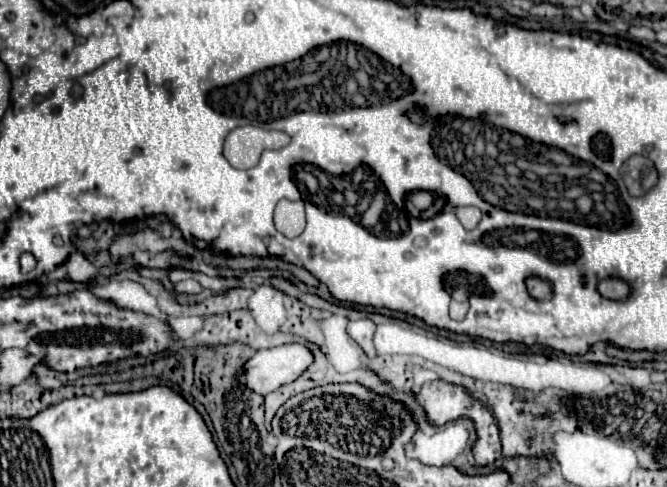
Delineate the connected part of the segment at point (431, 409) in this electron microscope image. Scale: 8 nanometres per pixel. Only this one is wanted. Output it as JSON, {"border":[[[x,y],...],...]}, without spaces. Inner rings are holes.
{"border":[[[432,380],[432,382],[426,382],[416,392],[416,402],[424,408],[426,422],[430,426],[440,426],[440,424],[446,424],[446,422],[454,422],[458,418],[468,418],[468,420],[474,422],[474,428],[476,428],[476,442],[472,446],[474,466],[488,466],[502,456],[500,430],[498,430],[498,422],[496,422],[494,412],[484,402],[480,402],[476,396],[472,396],[466,388],[456,386],[456,384],[448,384],[444,380]]]}

